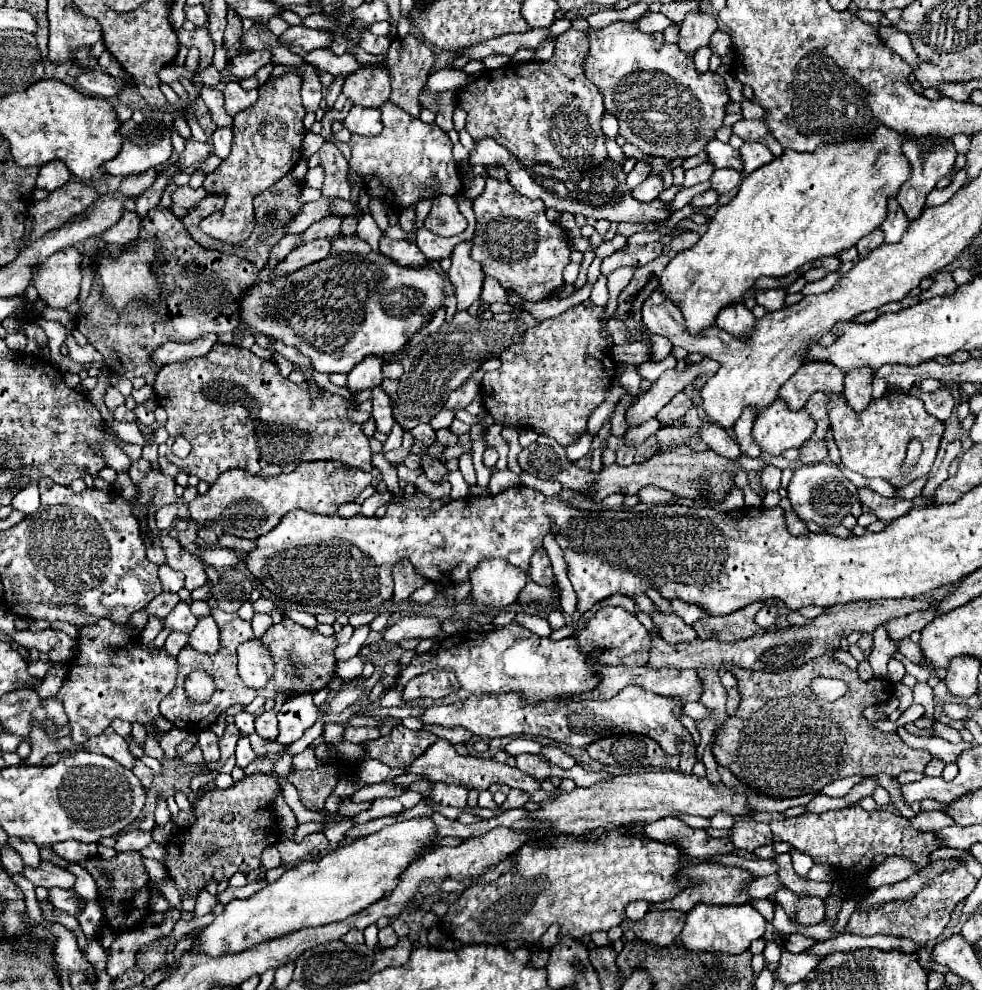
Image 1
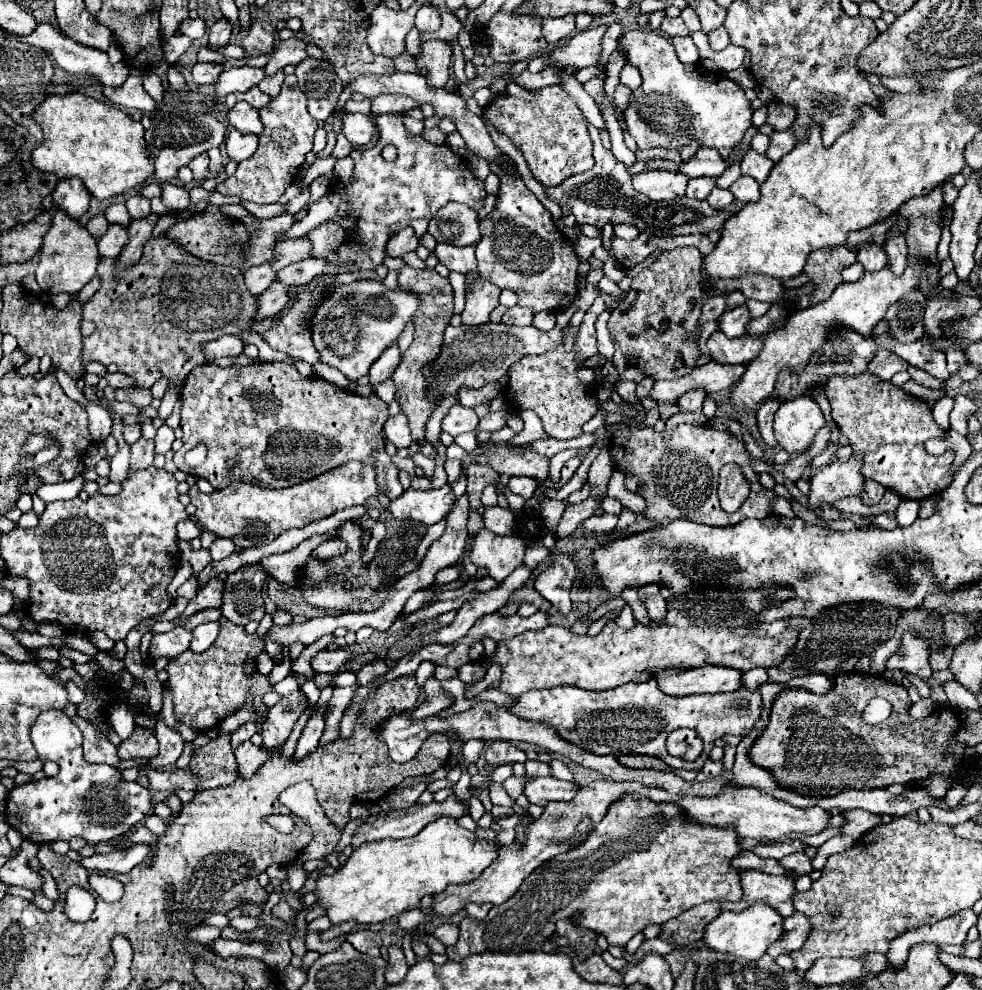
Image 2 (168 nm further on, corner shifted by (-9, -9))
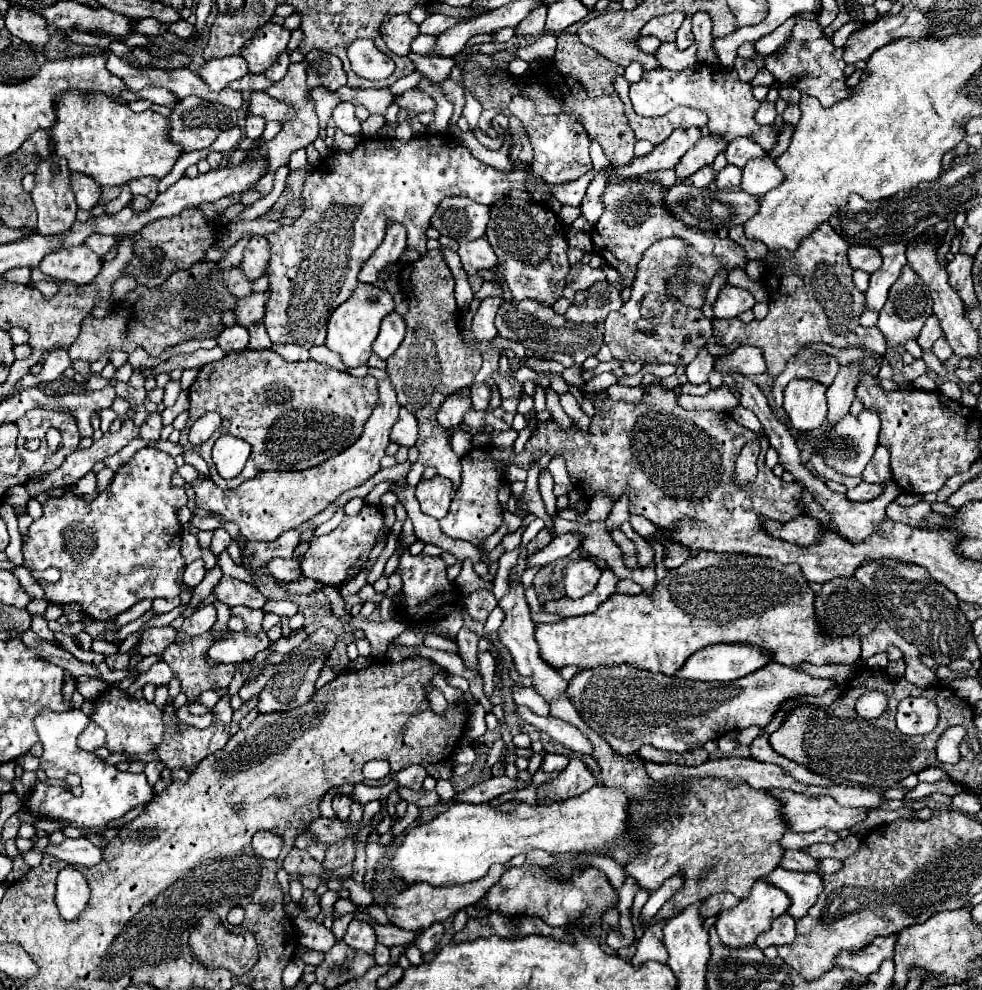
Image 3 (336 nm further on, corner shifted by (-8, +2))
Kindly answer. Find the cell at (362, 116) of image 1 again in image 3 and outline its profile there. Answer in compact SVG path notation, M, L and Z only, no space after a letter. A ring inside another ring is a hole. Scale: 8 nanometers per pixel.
M337 104L335 110L333 110L333 122L337 128L341 128L345 134L351 134L351 136L357 136L361 132L361 122L357 120L355 116L355 106L353 104Z

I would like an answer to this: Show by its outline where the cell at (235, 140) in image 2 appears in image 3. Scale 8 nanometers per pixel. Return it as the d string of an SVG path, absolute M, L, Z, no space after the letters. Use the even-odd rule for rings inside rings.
M249 114L249 116L245 118L245 136L247 136L247 138L257 140L257 138L261 138L263 130L265 130L265 120L263 120L261 116Z

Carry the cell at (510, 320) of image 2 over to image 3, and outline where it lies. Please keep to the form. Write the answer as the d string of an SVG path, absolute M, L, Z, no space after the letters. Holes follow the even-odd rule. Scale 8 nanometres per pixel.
M505 300L497 312L495 326L499 330L499 336L519 342L525 346L525 350L537 352L537 354L569 354L573 358L575 366L581 366L589 356L597 356L599 348L603 346L603 328L597 328L593 324L575 324L553 312L553 308L545 304L535 304L531 300L513 302Z

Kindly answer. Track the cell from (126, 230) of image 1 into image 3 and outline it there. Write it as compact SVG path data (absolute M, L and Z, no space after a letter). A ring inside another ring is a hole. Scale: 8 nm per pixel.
M95 234L95 236L89 236L89 238L85 240L85 244L87 244L97 256L103 258L103 256L113 248L115 236L99 236L99 234Z

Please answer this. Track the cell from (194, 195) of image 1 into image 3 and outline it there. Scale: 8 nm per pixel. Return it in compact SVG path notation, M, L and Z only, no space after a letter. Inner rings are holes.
M141 178L141 180L131 180L127 182L131 188L131 194L149 194L149 192L157 192L157 182L159 180L151 180L151 178Z

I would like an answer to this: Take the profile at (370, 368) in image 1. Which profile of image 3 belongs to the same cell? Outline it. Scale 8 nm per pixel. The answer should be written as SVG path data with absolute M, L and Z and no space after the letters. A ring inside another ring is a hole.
M397 312L387 314L381 322L381 332L375 338L373 352L377 352L383 360L387 360L399 348L403 336L405 336L405 320Z

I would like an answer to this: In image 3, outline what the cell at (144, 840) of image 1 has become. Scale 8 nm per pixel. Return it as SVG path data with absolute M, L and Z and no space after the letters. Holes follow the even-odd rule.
M65 838L61 844L47 844L41 854L45 856L53 856L59 860L65 860L67 864L81 864L81 866L91 866L99 862L101 856L101 848L93 846L87 838Z

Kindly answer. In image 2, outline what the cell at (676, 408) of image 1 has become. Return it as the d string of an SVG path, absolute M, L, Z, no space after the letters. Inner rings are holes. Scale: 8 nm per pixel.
M690 391L690 393L684 393L680 399L678 399L678 409L680 411L700 411L702 409L702 403L704 403L704 397L706 393L704 391Z

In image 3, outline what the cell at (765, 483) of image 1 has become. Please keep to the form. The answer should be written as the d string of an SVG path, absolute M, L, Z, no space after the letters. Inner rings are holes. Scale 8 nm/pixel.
M871 352L867 358L861 358L857 362L851 362L847 366L841 366L833 384L827 390L827 402L829 402L829 414L827 422L835 424L839 422L851 408L851 402L855 400L855 388L859 384L859 378L863 374L877 376L881 368L883 356Z

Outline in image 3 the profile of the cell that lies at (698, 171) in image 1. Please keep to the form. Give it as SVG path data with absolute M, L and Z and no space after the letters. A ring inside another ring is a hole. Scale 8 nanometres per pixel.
M707 166L707 168L701 168L699 172L695 172L693 176L687 176L687 178L683 178L681 182L683 182L685 186L707 188L707 184L711 182L711 178L713 178L713 168L711 168L711 166Z

